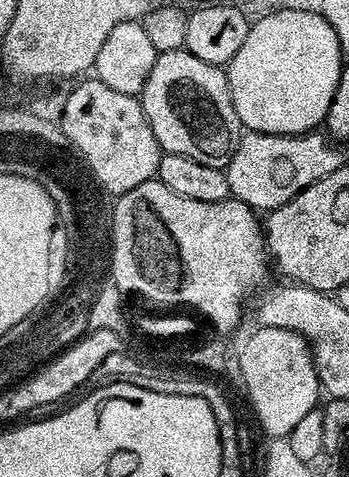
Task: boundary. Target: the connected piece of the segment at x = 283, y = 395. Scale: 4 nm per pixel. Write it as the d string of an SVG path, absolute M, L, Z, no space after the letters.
M258 328L240 346L242 357L244 392L253 404L257 421L270 433L270 438L285 439L307 415L307 411L318 408L317 372L313 366L313 351L309 342L296 331L286 329Z

